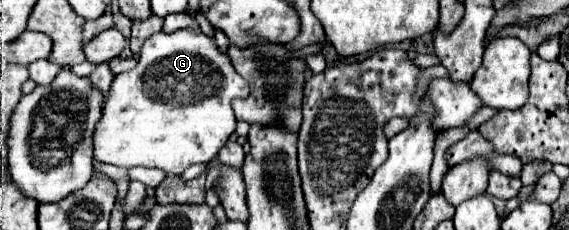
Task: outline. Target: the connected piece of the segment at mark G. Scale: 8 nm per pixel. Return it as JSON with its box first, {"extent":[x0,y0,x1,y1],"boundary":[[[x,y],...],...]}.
{"extent":[93,28,249,176],"boundary":[[[187,28],[173,34],[157,32],[143,44],[137,66],[117,74],[111,84],[103,116],[93,134],[95,158],[123,168],[161,168],[169,176],[181,174],[191,164],[209,164],[235,132],[235,114],[231,108],[233,98],[247,96],[249,86],[233,70],[229,56],[217,48],[211,36]]]}

